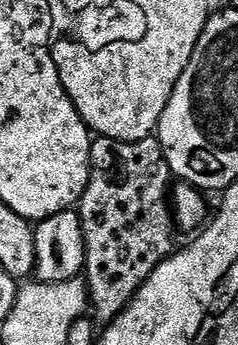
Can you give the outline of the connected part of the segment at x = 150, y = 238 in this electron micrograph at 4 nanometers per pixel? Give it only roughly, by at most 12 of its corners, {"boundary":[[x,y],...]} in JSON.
{"boundary":[[156,138],[91,143],[80,201],[95,321],[174,255]]}

